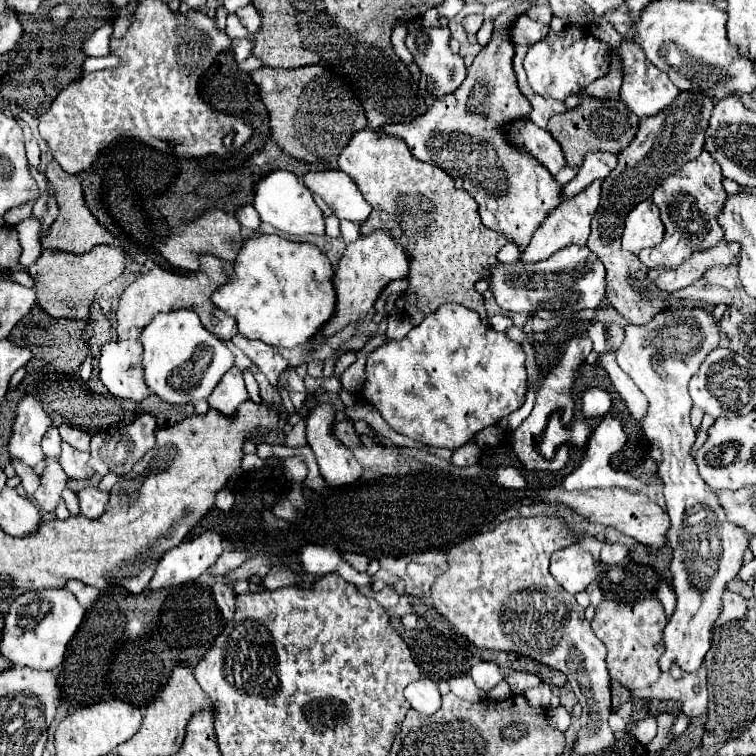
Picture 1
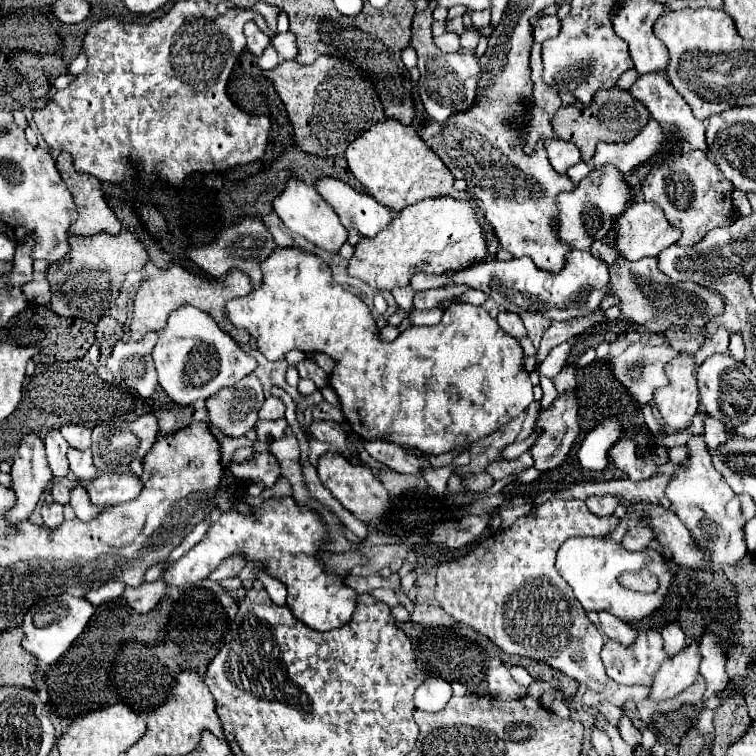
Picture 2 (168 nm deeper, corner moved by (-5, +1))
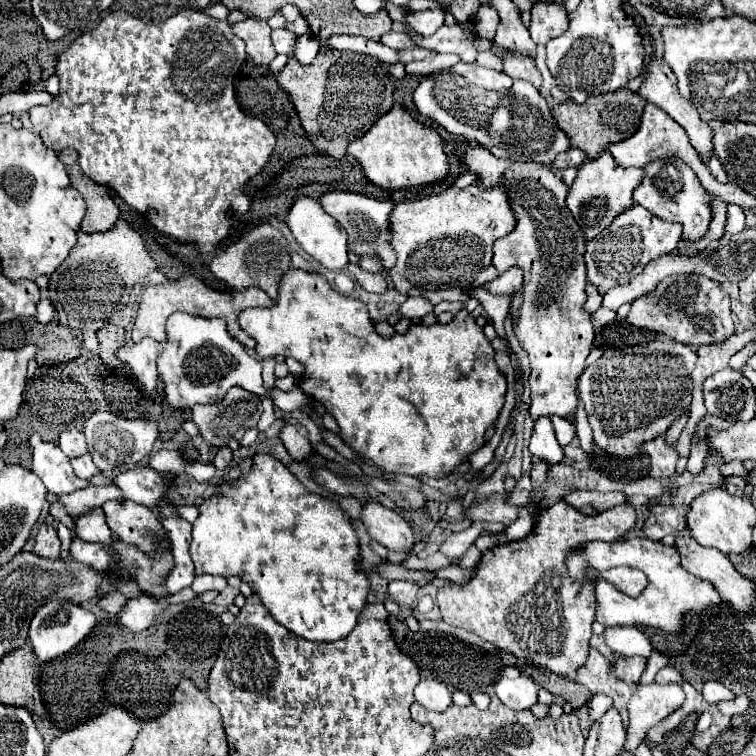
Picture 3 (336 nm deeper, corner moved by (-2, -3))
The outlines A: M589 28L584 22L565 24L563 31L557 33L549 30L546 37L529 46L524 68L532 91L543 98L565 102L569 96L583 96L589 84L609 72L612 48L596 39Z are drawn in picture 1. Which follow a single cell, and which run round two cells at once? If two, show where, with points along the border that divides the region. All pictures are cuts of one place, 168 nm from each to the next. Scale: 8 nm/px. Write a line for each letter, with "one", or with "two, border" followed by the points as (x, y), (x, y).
A: one

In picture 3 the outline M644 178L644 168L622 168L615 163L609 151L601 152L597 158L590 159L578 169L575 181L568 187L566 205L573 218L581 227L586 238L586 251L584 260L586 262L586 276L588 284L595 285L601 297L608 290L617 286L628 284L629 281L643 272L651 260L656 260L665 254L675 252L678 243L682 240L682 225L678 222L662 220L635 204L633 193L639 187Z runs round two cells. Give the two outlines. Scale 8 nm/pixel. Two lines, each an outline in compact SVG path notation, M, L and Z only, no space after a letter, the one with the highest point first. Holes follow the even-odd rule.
M609 151L601 152L578 169L575 181L568 187L566 205L581 227L586 240L592 240L620 213L635 205L633 193L644 178L644 168L622 168L615 163Z
M632 205L632 208L628 208L627 211L616 216L612 224L601 231L598 236L595 236L592 240L586 240L584 260L588 284L595 285L597 292L600 292L602 297L608 290L628 284L633 277L643 272L643 269L651 263L651 260L675 252L680 240L682 240L682 225L679 225L678 222L662 220L643 206Z

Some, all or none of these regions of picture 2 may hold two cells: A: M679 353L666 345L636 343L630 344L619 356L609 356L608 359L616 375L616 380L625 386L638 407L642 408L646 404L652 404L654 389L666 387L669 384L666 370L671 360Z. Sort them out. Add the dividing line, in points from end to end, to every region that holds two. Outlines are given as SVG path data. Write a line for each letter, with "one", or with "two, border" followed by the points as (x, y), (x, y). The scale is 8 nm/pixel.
A: one

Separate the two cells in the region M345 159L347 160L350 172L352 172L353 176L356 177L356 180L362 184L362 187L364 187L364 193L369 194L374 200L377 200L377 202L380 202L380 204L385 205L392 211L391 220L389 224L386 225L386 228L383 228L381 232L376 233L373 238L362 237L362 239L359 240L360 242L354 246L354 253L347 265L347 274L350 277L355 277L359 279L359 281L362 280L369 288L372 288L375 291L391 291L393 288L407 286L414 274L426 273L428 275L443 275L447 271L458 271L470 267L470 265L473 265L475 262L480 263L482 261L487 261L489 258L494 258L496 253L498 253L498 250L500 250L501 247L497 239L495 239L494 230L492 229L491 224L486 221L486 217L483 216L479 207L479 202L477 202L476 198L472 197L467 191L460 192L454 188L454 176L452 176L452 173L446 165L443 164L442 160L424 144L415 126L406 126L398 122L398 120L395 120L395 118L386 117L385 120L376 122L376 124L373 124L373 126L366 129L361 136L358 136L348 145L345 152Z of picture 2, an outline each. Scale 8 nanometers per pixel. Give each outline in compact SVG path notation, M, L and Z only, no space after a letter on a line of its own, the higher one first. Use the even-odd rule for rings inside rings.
M386 117L385 120L376 122L366 129L348 145L345 159L350 172L364 187L364 193L369 194L392 212L399 212L402 208L427 198L449 197L459 201L470 201L475 212L475 220L481 225L489 257L494 258L500 250L494 230L483 216L479 202L467 191L460 192L454 188L454 176L442 160L424 144L415 126L406 126L395 118Z
M439 197L433 199L427 198L426 200L422 200L422 202L406 206L399 212L392 212L391 220L389 224L386 225L386 228L383 228L381 232L376 233L373 238L362 237L362 239L359 241L360 242L354 246L352 258L350 258L348 261L347 274L350 277L359 279L359 281L362 280L369 288L379 292L382 292L383 290L391 291L393 288L407 286L410 283L411 277L417 273L443 275L447 271L458 271L465 269L470 267L470 265L473 265L475 262L480 263L482 261L487 261L487 259L490 258L489 253L487 252L486 241L485 237L483 237L481 225L477 224L477 220L475 220L475 212L471 202L454 200L453 198L449 197Z

